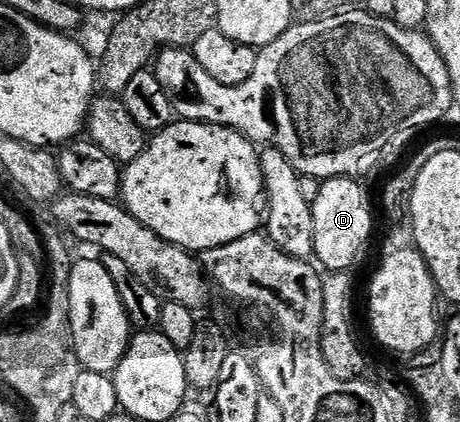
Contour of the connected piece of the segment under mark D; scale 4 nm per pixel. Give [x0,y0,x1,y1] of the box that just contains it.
[312,177,372,272]

